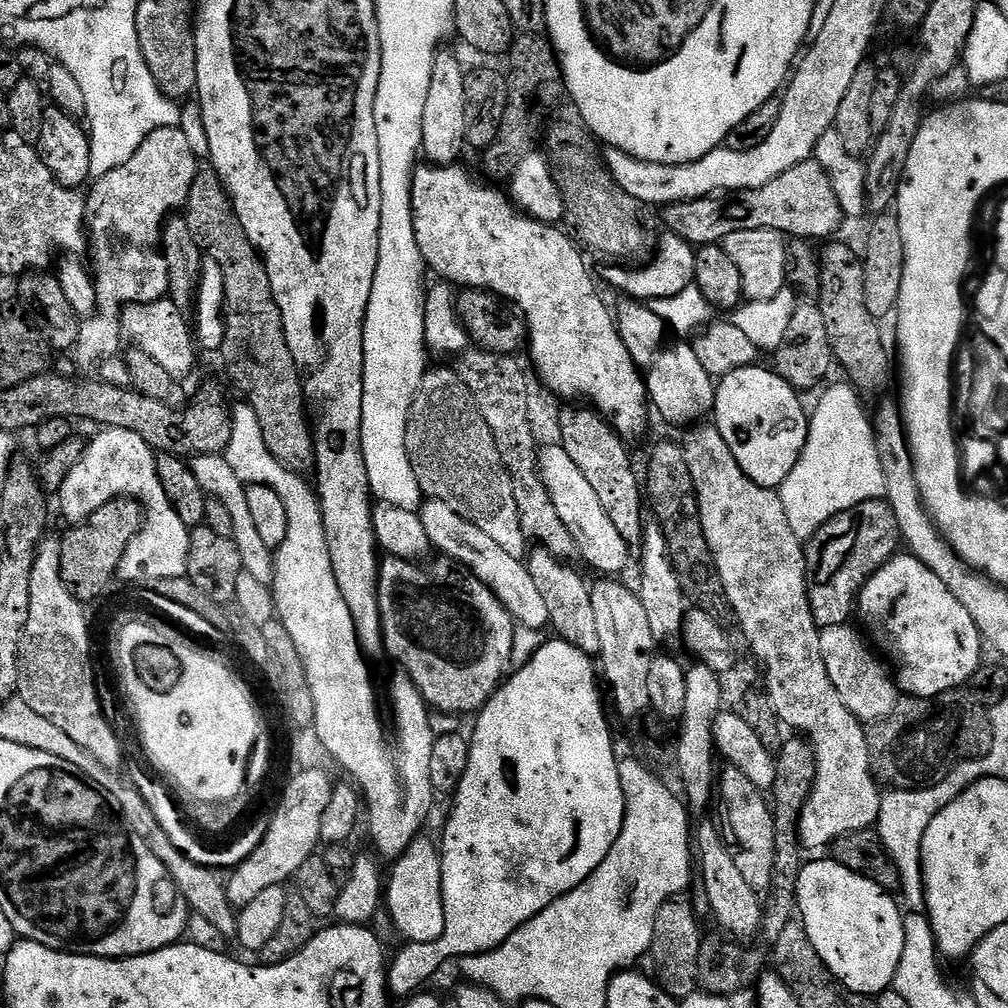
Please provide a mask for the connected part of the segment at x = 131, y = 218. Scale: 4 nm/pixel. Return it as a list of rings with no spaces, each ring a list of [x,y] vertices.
[[[179,126],[159,128],[146,138],[146,142],[142,142],[142,146],[138,146],[138,150],[134,150],[134,158],[130,158],[130,162],[110,170],[110,174],[99,177],[93,183],[96,185],[92,193],[86,196],[86,231],[90,237],[91,267],[94,269],[99,314],[87,317],[80,325],[80,337],[74,349],[78,367],[99,365],[101,361],[115,357],[121,351],[122,329],[117,317],[129,304],[145,304],[168,296],[167,266],[161,252],[161,232],[165,221],[187,205],[197,171],[198,159],[183,130]]]

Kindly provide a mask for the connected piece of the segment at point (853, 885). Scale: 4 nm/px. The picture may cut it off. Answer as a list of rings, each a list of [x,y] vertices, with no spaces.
[[[831,858],[812,860],[809,864],[807,861],[800,869],[796,879],[796,907],[799,919],[809,935],[810,942],[813,943],[818,958],[839,981],[841,987],[855,995],[875,998],[893,987],[898,962],[904,949],[904,916],[901,905],[898,900],[896,905],[895,899],[897,900],[897,897],[893,893],[885,892],[882,886],[870,882],[870,878],[854,874],[854,870]]]

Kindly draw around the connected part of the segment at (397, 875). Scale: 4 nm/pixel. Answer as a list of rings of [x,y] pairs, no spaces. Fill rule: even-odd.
[[[419,834],[410,847],[391,865],[384,888],[384,906],[397,930],[409,943],[431,941],[447,931],[444,891],[441,890],[439,845],[426,834]]]

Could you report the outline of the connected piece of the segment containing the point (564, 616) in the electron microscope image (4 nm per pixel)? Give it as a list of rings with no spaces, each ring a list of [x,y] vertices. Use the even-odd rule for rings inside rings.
[[[542,546],[533,547],[527,553],[526,563],[530,570],[530,578],[534,578],[534,586],[538,586],[542,598],[546,601],[551,627],[556,627],[555,635],[578,650],[589,654],[599,653],[597,622],[591,602],[593,593],[588,590],[587,582],[571,568],[571,563],[550,555]]]

